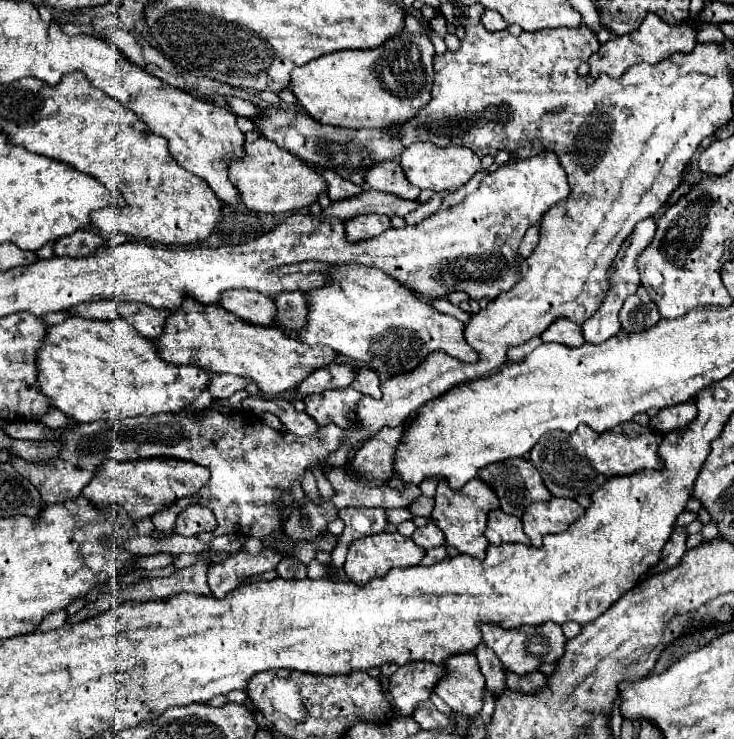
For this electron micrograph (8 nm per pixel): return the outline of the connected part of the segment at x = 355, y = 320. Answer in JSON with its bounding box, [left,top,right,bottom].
[300,266,476,380]

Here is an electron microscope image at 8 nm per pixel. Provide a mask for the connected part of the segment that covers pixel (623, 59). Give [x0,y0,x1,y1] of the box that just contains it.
[588,14,696,78]

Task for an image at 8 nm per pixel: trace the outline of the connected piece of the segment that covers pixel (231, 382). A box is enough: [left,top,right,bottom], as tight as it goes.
[208,374,250,400]

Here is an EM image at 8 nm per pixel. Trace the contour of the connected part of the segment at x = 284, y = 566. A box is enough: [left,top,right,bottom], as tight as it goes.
[276,557,307,580]

